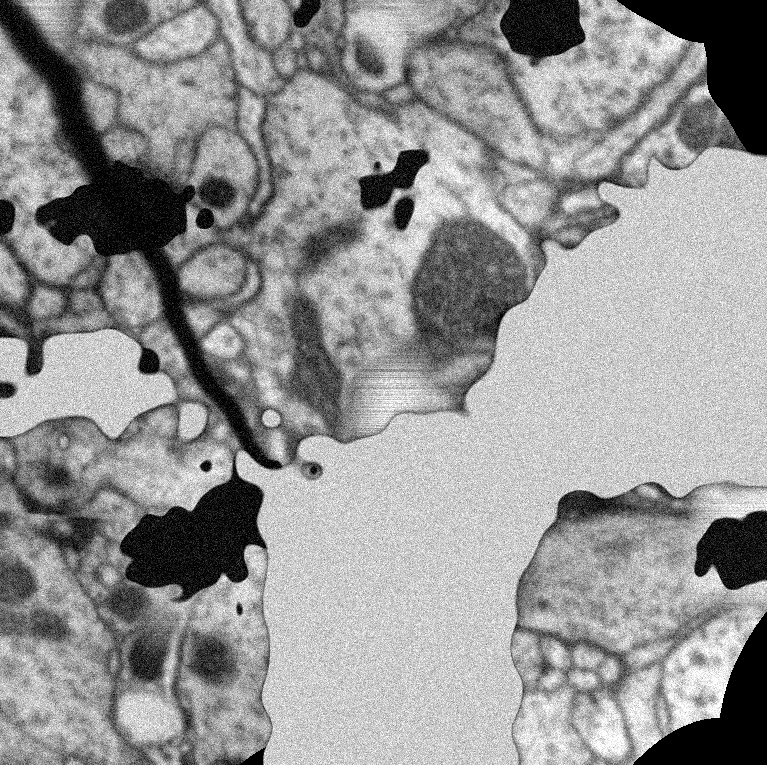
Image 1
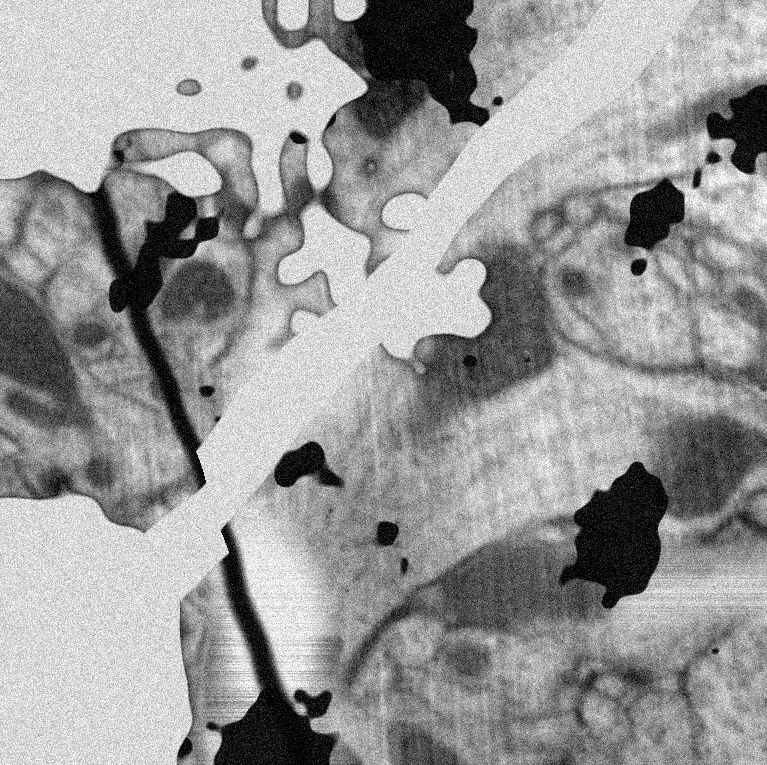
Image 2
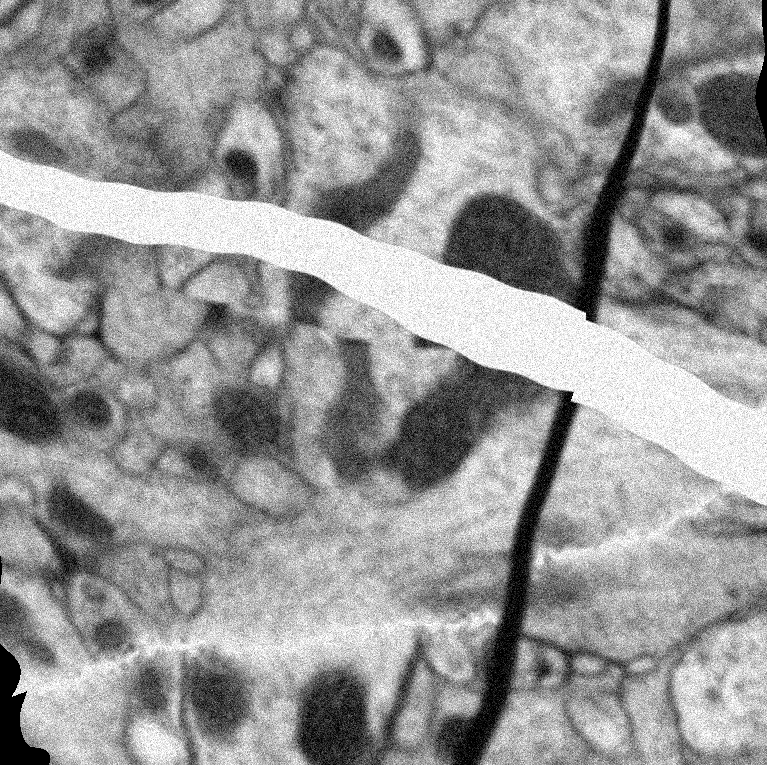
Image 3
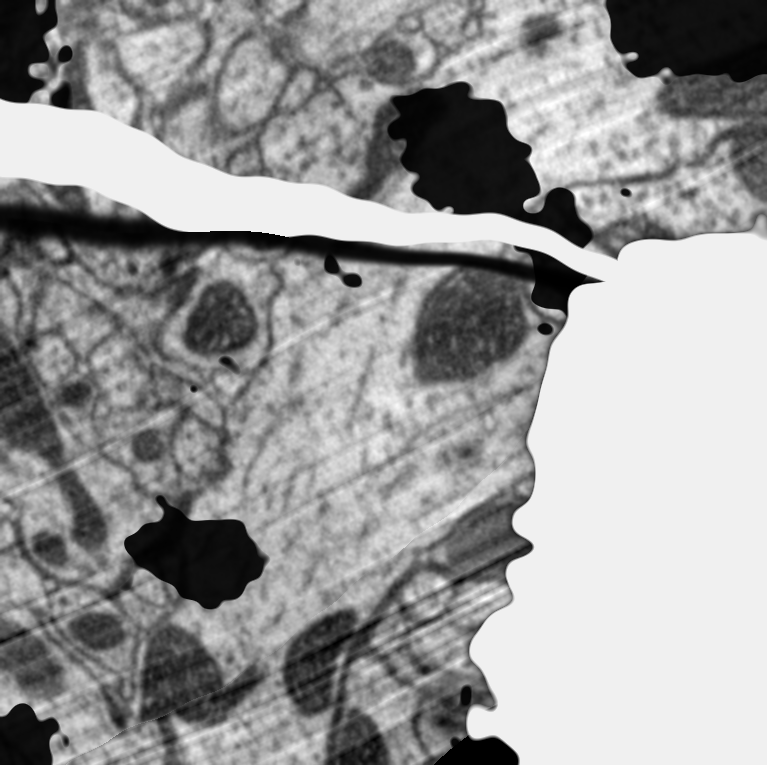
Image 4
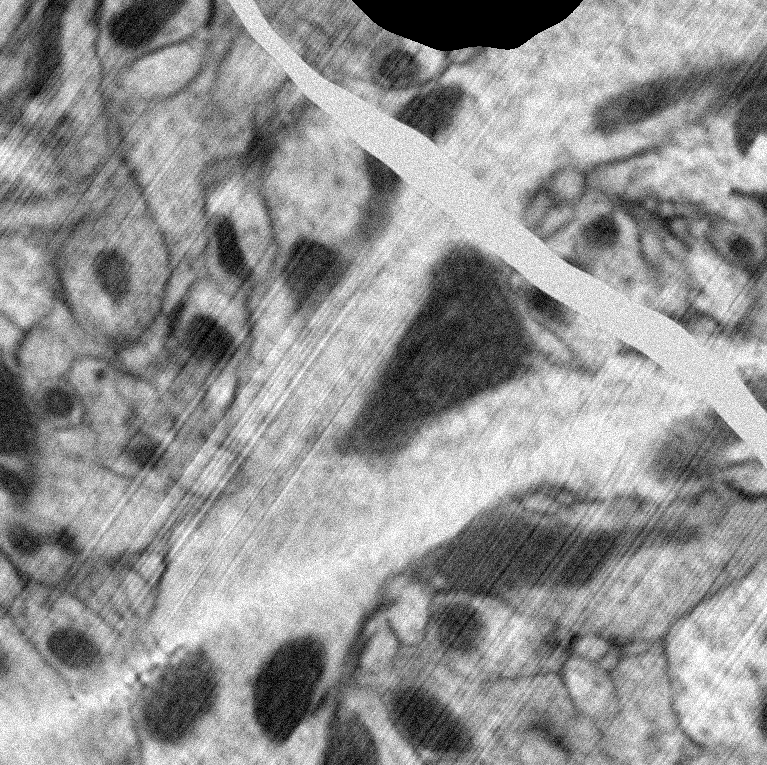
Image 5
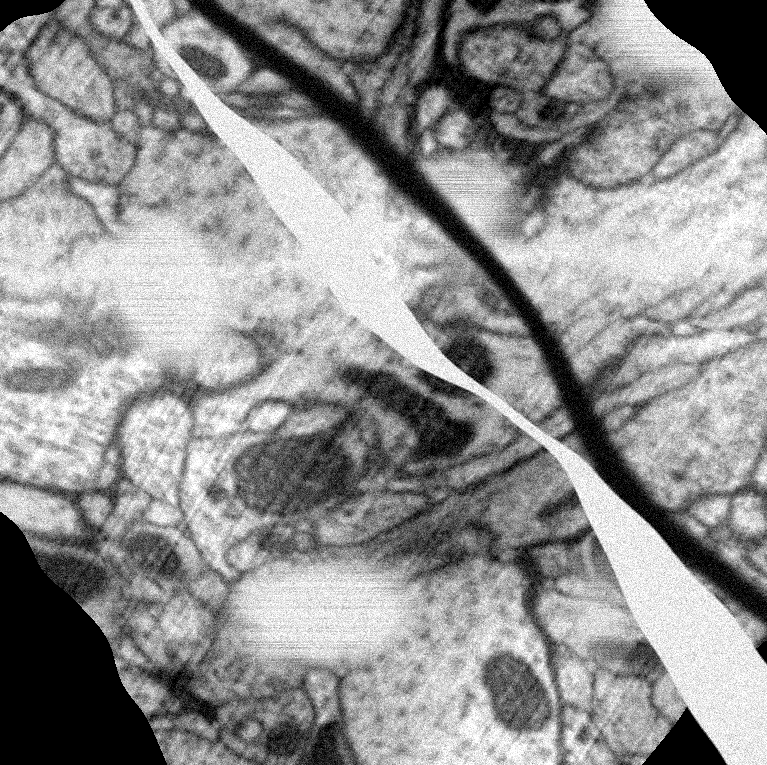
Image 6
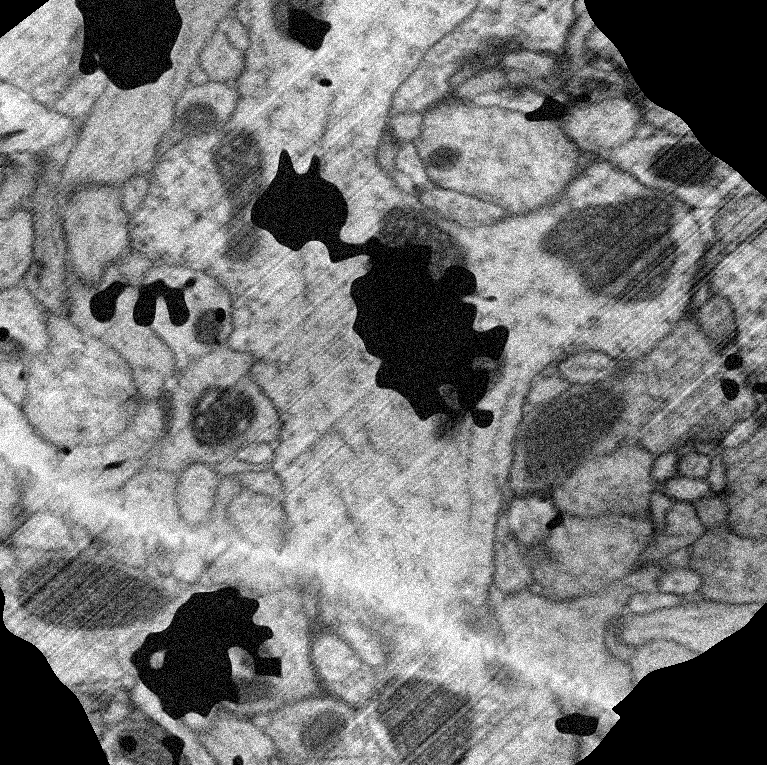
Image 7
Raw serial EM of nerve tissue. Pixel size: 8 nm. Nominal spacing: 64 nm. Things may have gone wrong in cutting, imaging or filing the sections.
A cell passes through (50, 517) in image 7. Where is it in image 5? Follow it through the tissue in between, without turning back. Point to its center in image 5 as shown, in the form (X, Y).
(12, 337)

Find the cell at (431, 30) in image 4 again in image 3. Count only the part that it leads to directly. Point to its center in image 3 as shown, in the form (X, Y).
(442, 10)

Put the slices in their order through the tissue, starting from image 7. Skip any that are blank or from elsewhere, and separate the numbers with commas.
7, 4, 2, 5, 3, 1, 6

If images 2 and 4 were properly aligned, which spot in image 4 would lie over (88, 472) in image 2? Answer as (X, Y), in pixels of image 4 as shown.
(75, 531)

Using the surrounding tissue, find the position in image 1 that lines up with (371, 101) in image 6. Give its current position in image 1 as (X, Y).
(549, 156)

